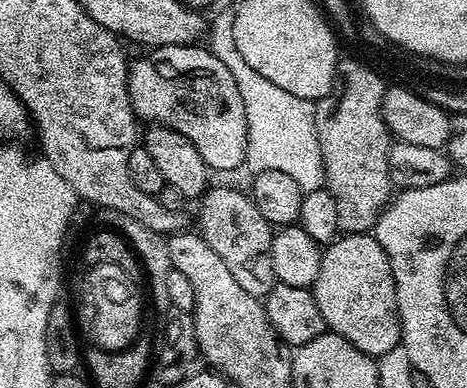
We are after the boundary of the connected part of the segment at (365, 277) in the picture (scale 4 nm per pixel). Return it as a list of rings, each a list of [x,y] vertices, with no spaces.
[[[361,232],[343,234],[326,245],[313,291],[328,329],[353,342],[357,350],[378,358],[400,347],[403,328],[395,306],[397,294],[393,270],[374,235]]]

